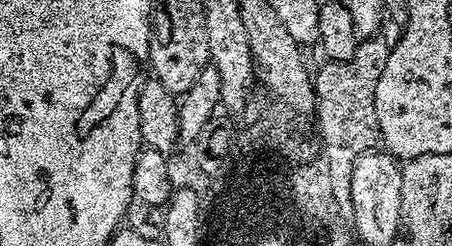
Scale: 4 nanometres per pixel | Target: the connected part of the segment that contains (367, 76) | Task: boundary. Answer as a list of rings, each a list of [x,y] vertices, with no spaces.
[[[379,35],[370,40],[361,40],[354,58],[324,62],[320,73],[317,71],[314,76],[320,116],[318,140],[322,145],[322,156],[328,159],[326,179],[341,206],[351,205],[356,165],[381,143],[376,91],[390,51],[389,41],[384,39],[383,35]]]

